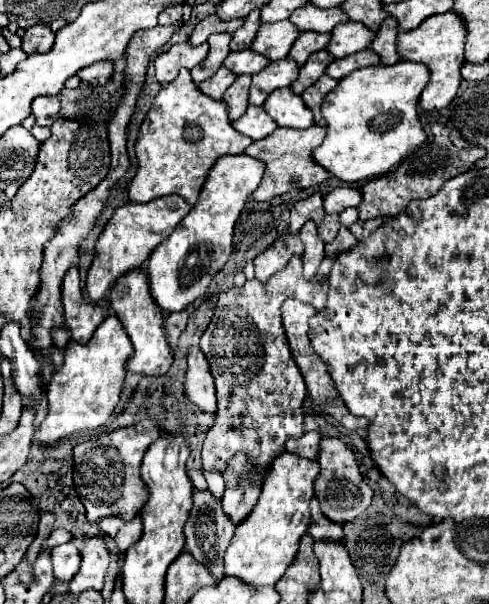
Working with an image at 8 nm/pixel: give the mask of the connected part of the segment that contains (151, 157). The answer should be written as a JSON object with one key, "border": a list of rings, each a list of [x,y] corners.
{"border":[[[180,69],[178,77],[158,91],[140,125],[136,139],[138,169],[128,181],[130,201],[148,203],[164,195],[178,195],[188,205],[194,205],[212,163],[220,155],[242,153],[250,143],[250,137],[232,127],[224,101],[216,101],[200,93],[198,85],[190,77],[190,71]]]}

